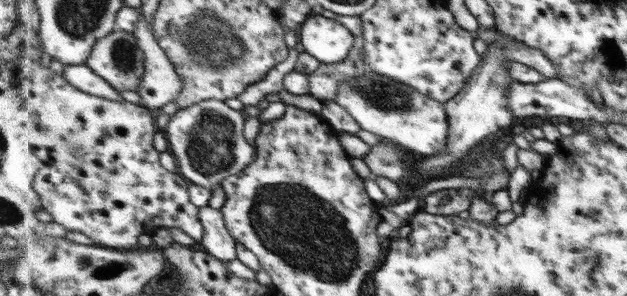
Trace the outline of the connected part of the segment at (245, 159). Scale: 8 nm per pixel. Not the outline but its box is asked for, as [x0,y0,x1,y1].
[162,99,258,191]

